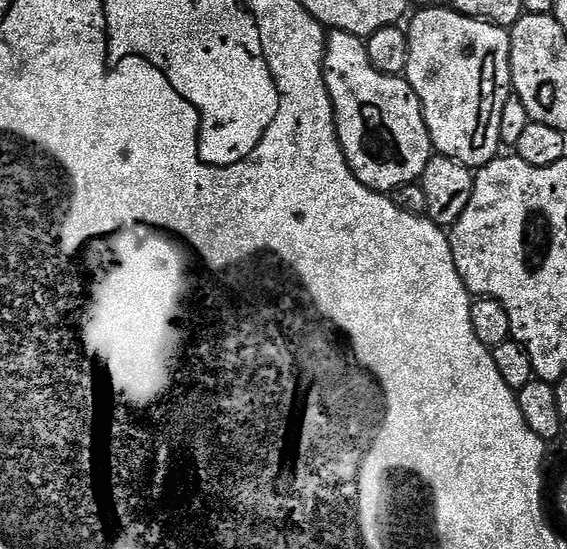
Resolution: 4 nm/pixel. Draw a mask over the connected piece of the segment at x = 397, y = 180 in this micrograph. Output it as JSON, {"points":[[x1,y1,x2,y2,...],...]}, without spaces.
{"points":[[332,30,324,43,324,83,334,108,340,147,348,167,358,181,377,192,391,192,416,182,422,176,426,164,433,158,434,151,430,132,426,128,424,109,407,77,384,74,374,68,365,39,361,35]]}

